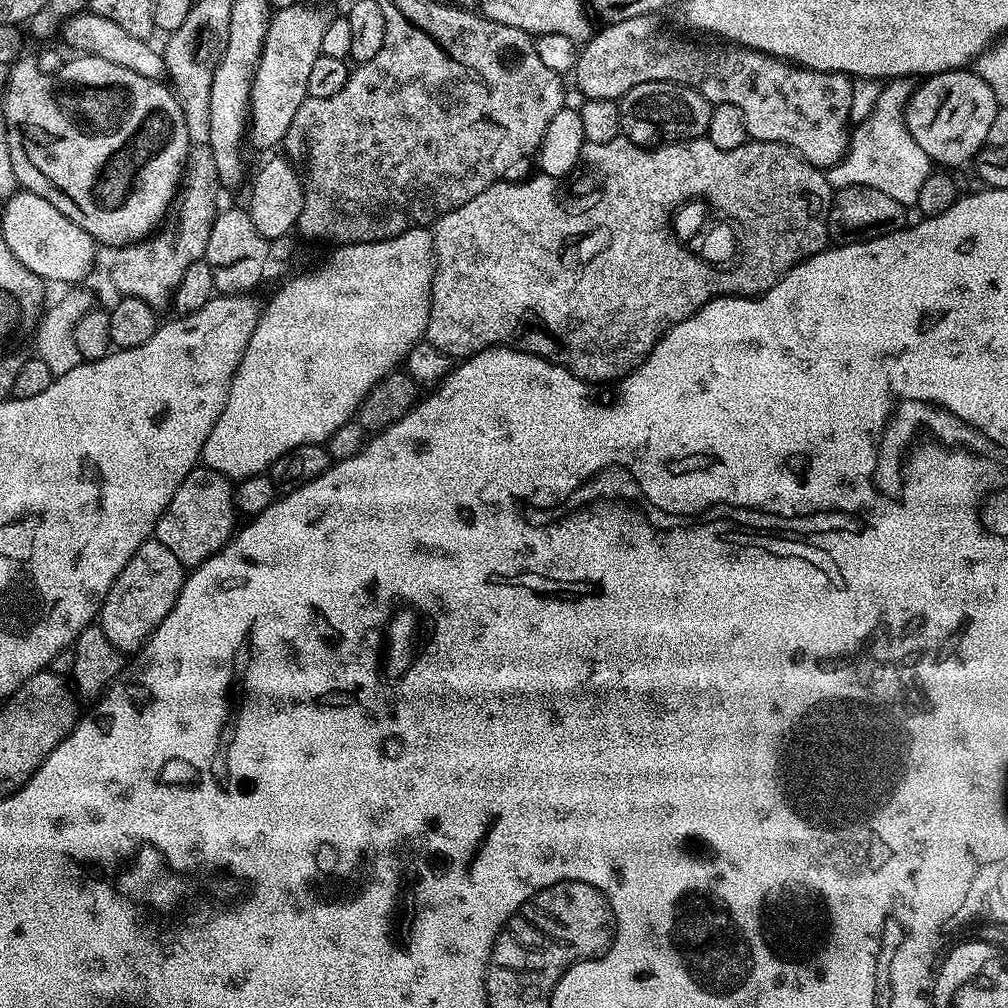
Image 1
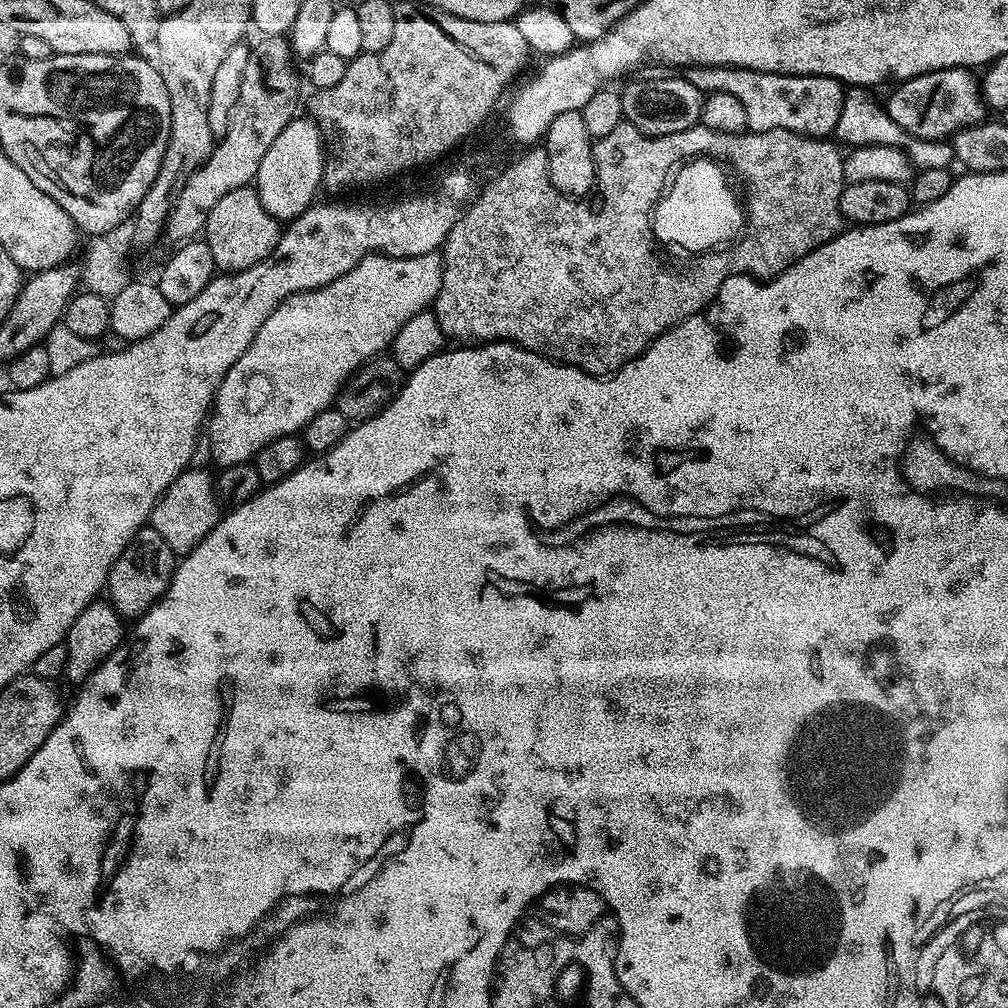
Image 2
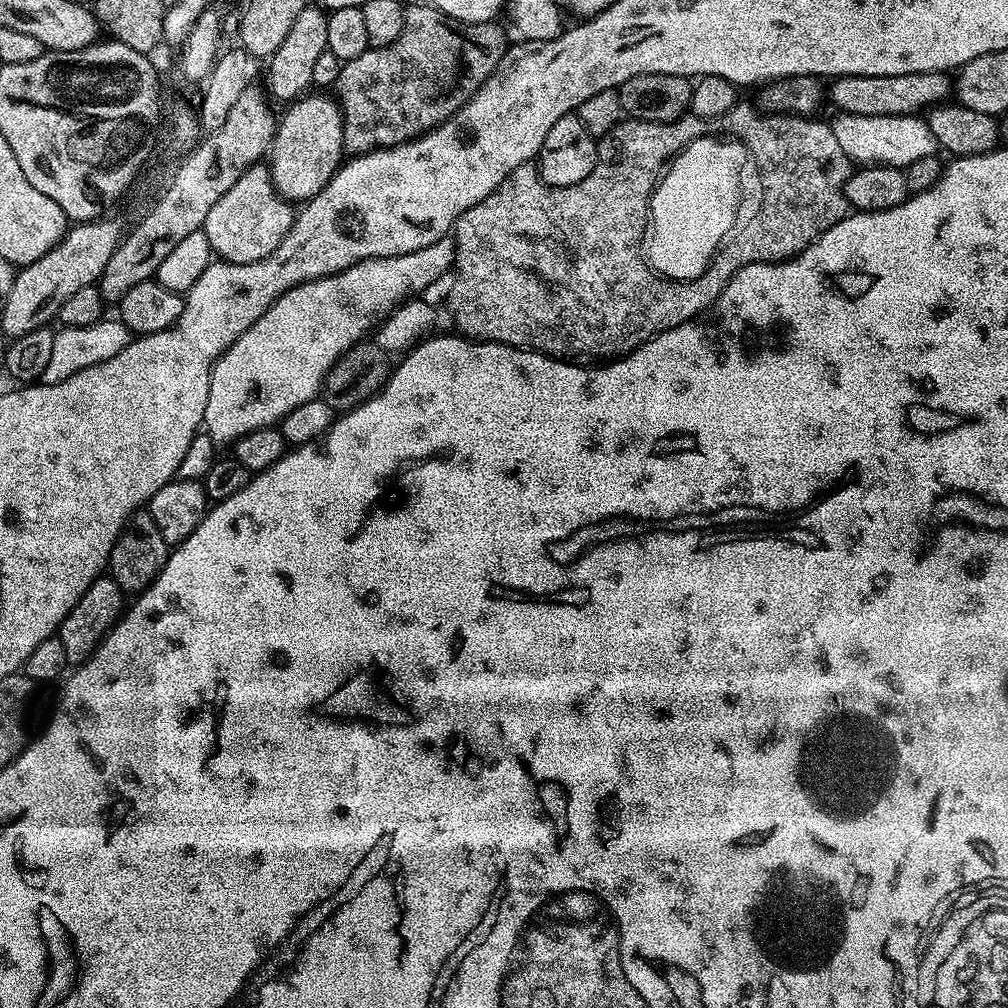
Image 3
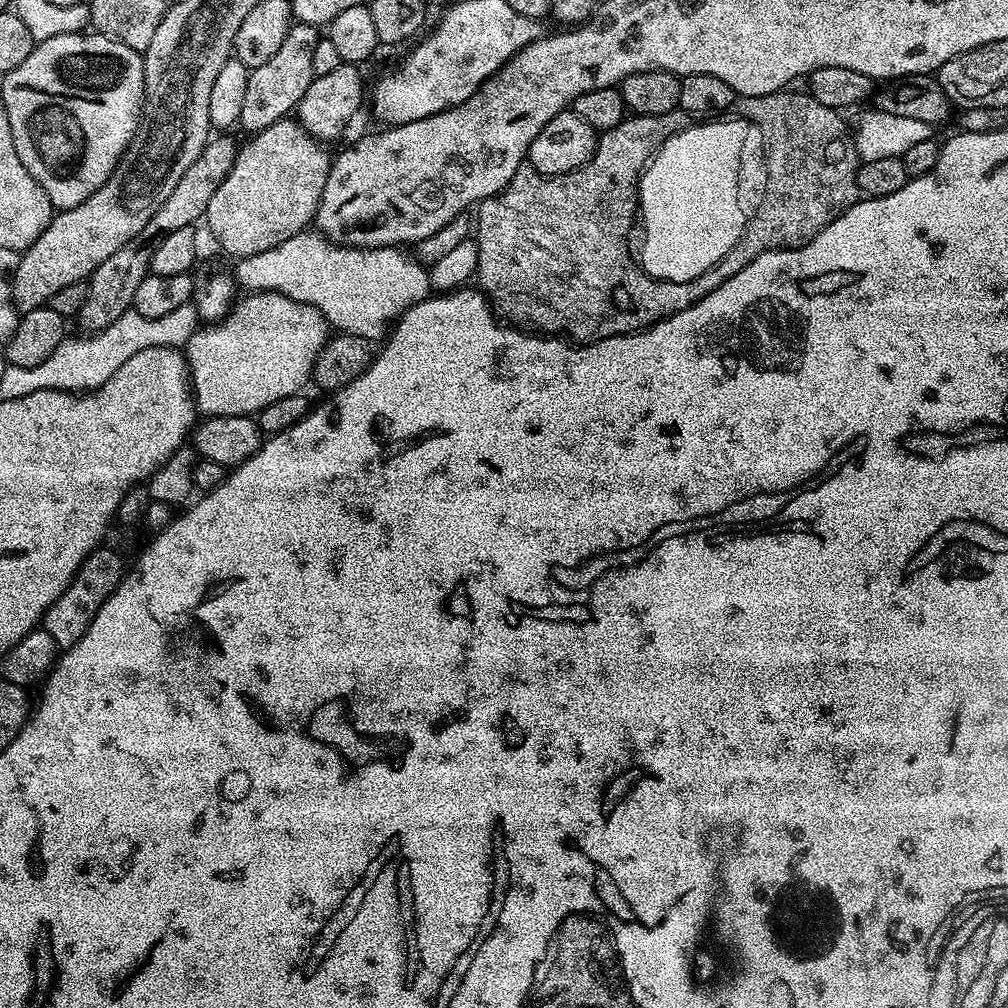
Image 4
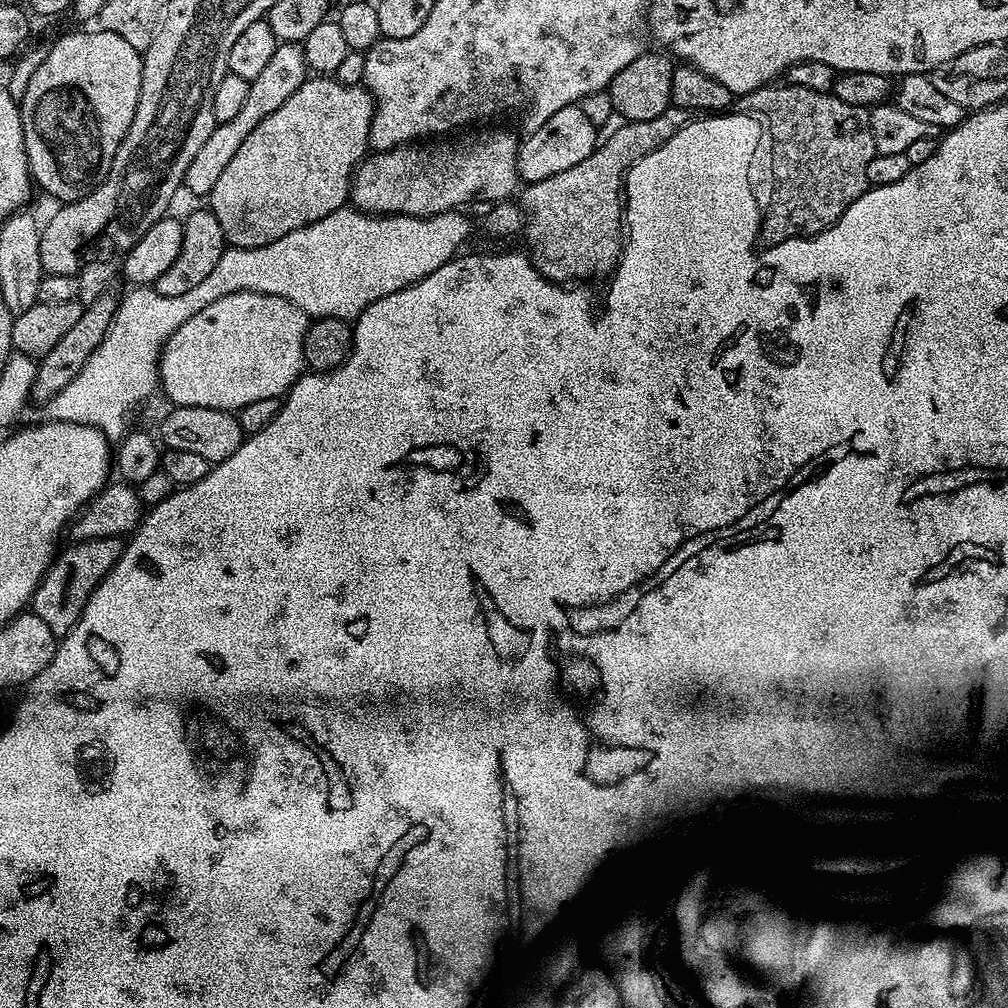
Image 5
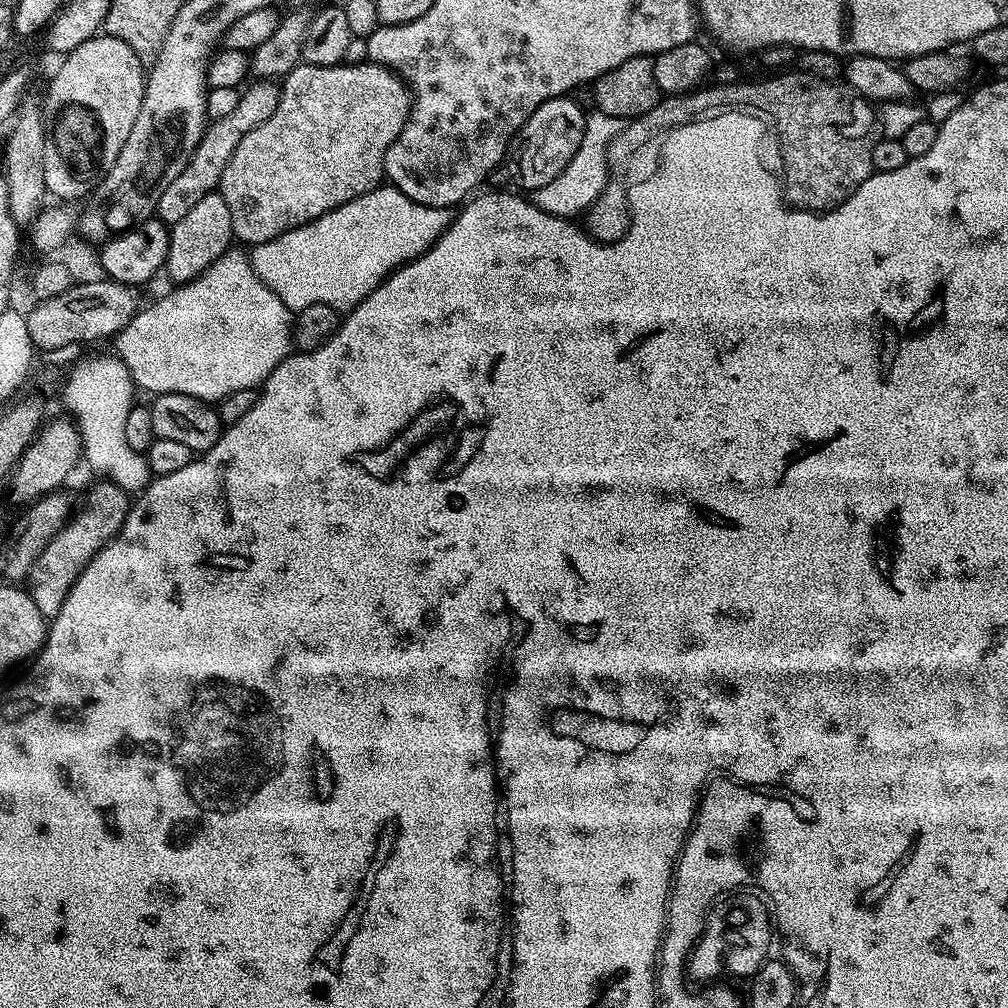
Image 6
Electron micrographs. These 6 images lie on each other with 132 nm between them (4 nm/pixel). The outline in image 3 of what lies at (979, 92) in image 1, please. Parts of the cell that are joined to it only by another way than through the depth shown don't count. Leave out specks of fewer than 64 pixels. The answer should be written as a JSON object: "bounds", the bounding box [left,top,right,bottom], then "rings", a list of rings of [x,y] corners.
{"bounds":[830,72,950,116],"rings":[[[919,72],[897,76],[850,76],[837,77],[831,84],[830,98],[836,110],[846,114],[863,116],[911,116],[920,114],[933,104],[941,103],[949,95],[950,80],[942,72]]]}

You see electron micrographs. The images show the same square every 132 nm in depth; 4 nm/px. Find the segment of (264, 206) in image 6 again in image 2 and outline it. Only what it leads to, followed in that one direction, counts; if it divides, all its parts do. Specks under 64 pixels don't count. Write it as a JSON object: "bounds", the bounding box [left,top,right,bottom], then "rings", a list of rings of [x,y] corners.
{"bounds":[203,187,282,273],"rings":[[[255,187],[230,190],[208,211],[208,221],[204,223],[203,239],[214,254],[217,269],[225,273],[241,272],[265,260],[276,248],[282,231],[281,221],[275,220],[262,206]]]}

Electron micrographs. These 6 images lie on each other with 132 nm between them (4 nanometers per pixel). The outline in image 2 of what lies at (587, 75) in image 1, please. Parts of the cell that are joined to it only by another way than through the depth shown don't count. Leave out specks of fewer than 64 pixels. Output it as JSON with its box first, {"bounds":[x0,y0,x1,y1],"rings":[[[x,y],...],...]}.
{"bounds":[686,66,846,138],"rings":[[[693,66],[687,69],[686,78],[698,91],[705,94],[734,94],[734,98],[738,98],[746,110],[751,131],[790,130],[817,138],[828,138],[835,133],[846,91],[845,85],[829,76],[787,76],[777,72],[759,72],[731,66]]]}

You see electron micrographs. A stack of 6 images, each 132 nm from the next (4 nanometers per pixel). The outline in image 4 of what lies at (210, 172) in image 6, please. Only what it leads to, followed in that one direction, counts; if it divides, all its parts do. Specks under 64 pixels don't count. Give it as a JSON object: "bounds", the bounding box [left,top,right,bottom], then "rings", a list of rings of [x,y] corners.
{"bounds":[239,23,322,134],"rings":[[[293,23],[278,54],[249,71],[239,123],[241,129],[245,128],[245,133],[255,134],[266,130],[266,126],[274,126],[274,122],[295,113],[296,105],[302,94],[306,94],[314,76],[314,46],[318,46],[322,39],[321,33],[316,32],[319,32],[317,25]]]}

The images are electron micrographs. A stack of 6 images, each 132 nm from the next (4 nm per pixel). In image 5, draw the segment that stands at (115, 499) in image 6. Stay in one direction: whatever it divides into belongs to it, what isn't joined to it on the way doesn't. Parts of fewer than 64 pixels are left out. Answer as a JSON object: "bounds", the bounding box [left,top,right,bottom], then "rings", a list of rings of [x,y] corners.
{"bounds":[30,536,122,638],"rings":[[[119,536],[77,540],[69,545],[65,552],[64,549],[57,551],[48,573],[40,579],[30,601],[30,612],[42,618],[56,638],[63,638],[75,626],[93,590],[104,581],[122,551]]]}

